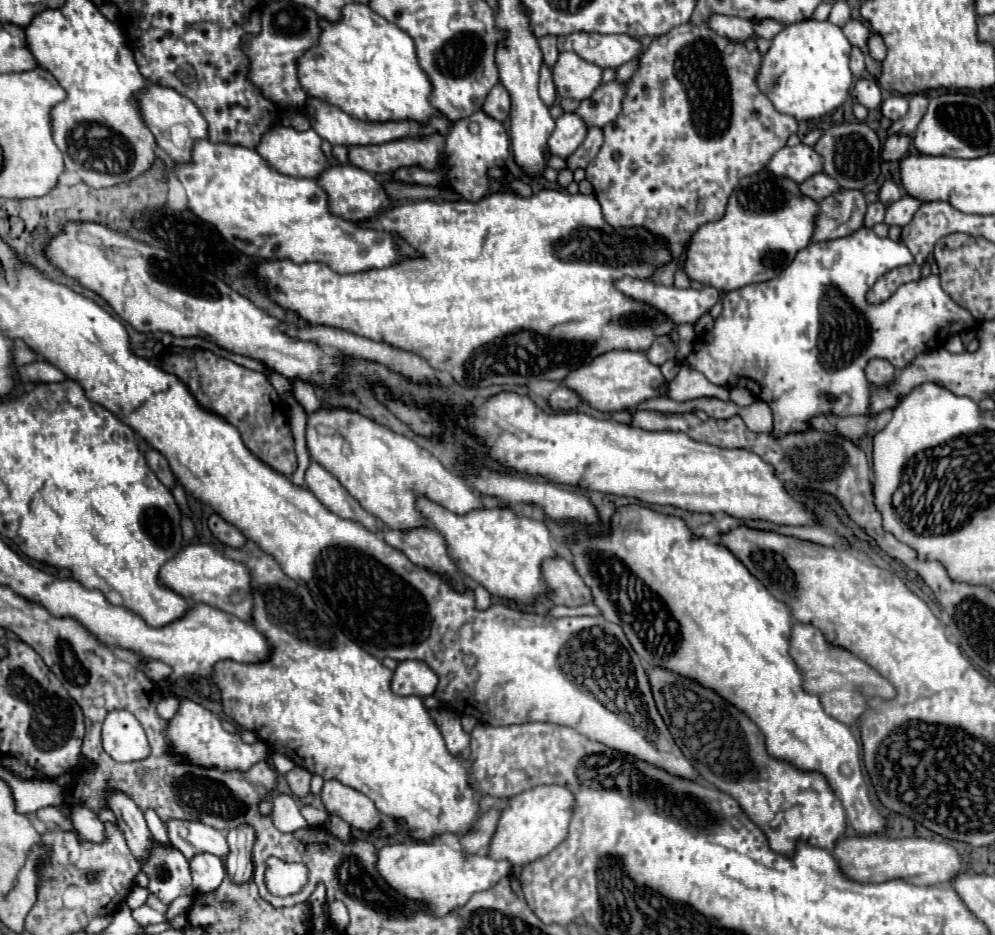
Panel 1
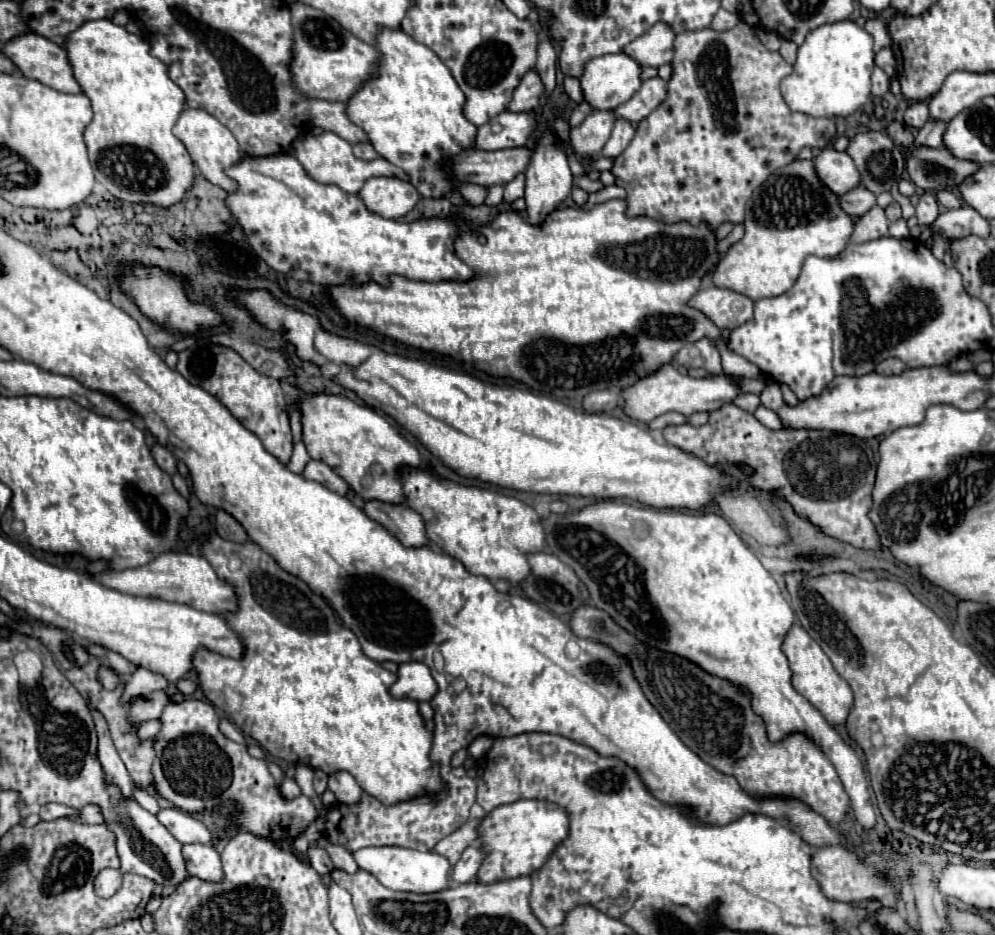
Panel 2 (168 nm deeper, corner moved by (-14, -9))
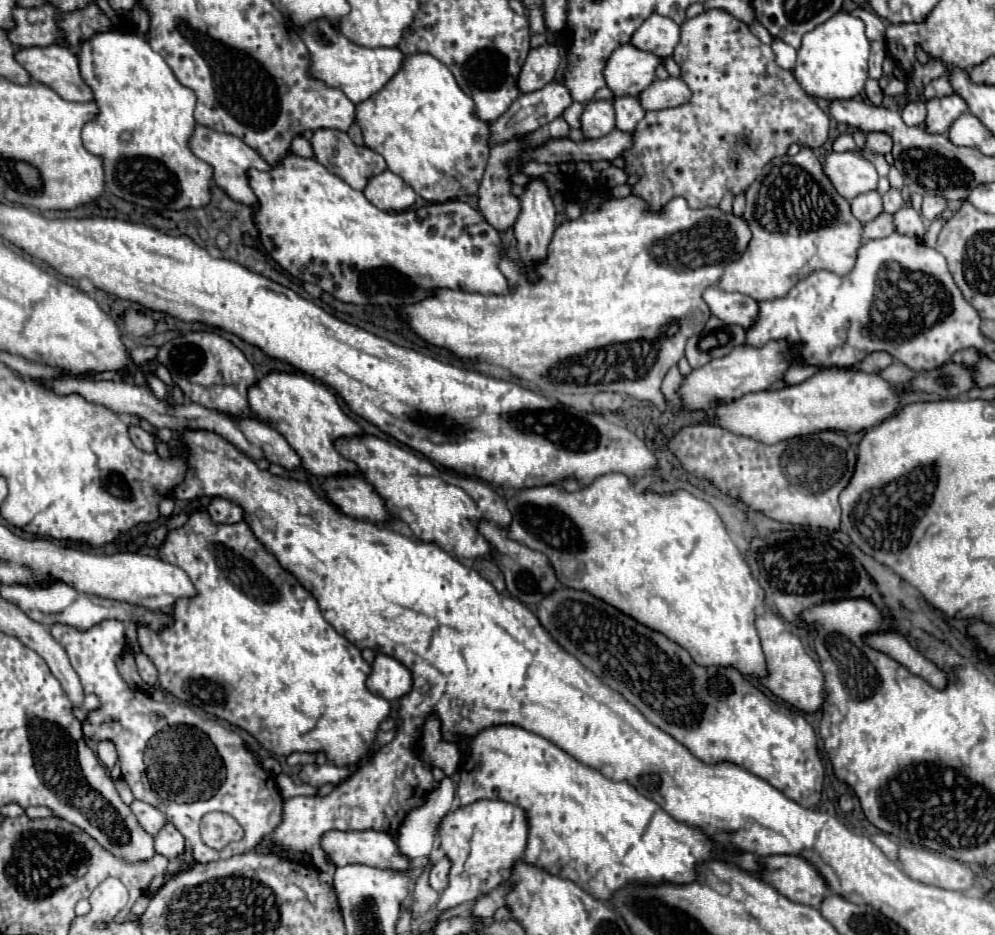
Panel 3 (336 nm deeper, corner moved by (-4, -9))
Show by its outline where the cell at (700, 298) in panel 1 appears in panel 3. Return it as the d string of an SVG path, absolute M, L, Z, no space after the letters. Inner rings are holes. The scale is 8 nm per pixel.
M708 287L702 297L712 315L720 317L720 321L728 321L728 325L744 325L744 329L748 329L758 315L758 301L742 293L728 293L718 287Z

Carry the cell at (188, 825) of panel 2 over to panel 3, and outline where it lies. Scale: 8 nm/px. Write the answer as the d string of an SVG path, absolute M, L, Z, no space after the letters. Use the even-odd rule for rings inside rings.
M132 801L130 809L134 811L134 815L138 817L140 825L142 825L150 835L160 833L160 829L168 823L168 817L164 817L164 813L160 813L160 809L156 809L154 805L148 805L148 803L144 803L144 801Z

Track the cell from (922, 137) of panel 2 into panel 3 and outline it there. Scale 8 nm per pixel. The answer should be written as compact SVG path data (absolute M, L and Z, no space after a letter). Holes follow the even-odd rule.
M958 95L930 99L926 101L926 107L928 107L928 115L926 115L924 129L928 129L928 133L948 133L952 121L964 111L968 111L966 101Z

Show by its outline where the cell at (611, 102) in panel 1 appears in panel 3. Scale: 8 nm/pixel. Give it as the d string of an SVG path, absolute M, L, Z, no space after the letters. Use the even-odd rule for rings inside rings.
M668 77L668 79L652 81L652 85L648 85L648 89L644 89L644 93L640 93L638 97L640 97L640 105L644 105L646 111L658 111L666 107L678 107L686 103L690 95L692 93L684 81L676 77Z

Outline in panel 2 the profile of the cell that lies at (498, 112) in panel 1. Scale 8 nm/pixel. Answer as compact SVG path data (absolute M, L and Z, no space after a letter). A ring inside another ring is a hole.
M530 69L522 77L518 89L514 91L514 97L512 97L512 103L510 103L508 109L514 111L514 113L518 113L522 109L534 109L534 107L538 107L544 91L546 91L546 87L540 79L540 73L536 69Z

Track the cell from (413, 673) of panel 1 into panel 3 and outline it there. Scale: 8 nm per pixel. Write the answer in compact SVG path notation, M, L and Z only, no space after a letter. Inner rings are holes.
M378 653L366 685L374 695L394 701L412 689L412 673L408 673L408 669L404 669L404 665L400 665L394 657Z

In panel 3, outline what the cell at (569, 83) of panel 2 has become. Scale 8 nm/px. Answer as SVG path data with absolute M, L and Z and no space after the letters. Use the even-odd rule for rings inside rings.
M574 101L574 103L572 103L572 105L562 113L562 117L564 117L564 121L568 121L570 127L580 129L580 115L582 115L582 111L584 111L584 105Z

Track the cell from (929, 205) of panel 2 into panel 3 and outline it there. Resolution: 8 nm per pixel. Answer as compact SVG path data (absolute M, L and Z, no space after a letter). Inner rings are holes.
M926 195L924 199L922 199L922 215L926 217L926 219L936 219L942 211L944 211L944 207L946 207L946 201L942 199L942 197L934 197L934 195Z

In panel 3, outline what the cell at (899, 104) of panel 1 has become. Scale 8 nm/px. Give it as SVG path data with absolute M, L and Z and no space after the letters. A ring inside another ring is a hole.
M922 101L908 103L902 111L902 119L906 125L922 125L926 119L926 105Z

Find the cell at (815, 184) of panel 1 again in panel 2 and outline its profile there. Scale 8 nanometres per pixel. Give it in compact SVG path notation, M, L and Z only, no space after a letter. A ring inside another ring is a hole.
M858 187L858 189L852 189L850 193L842 195L842 209L846 209L846 213L850 213L850 217L862 217L874 205L876 205L876 195L872 191L868 191L866 187Z

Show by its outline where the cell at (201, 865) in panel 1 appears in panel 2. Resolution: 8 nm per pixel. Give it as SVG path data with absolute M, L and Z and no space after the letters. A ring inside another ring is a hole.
M188 843L188 845L182 845L182 857L186 861L188 875L194 875L206 881L222 879L220 855L216 853L214 847L202 845L202 843Z

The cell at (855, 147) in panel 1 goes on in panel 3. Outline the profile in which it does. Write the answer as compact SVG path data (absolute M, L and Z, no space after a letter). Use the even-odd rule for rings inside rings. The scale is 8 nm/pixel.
M866 133L866 143L864 149L858 149L856 153L862 155L886 155L892 149L892 139L886 133Z

